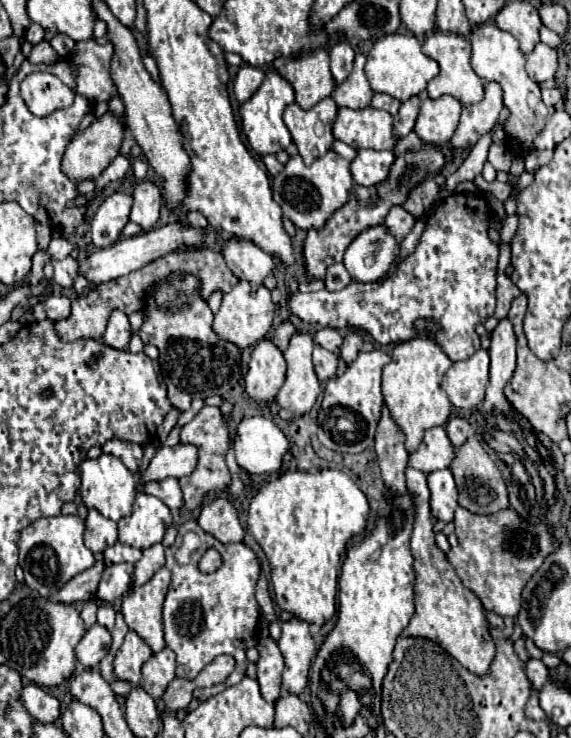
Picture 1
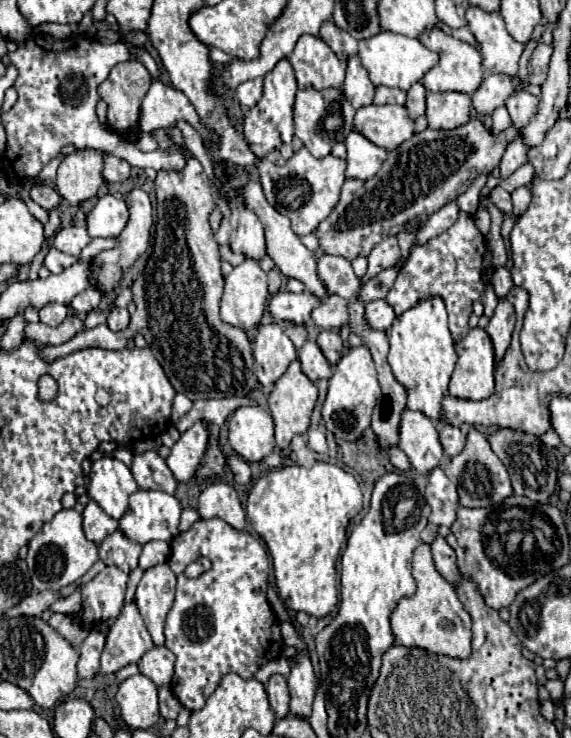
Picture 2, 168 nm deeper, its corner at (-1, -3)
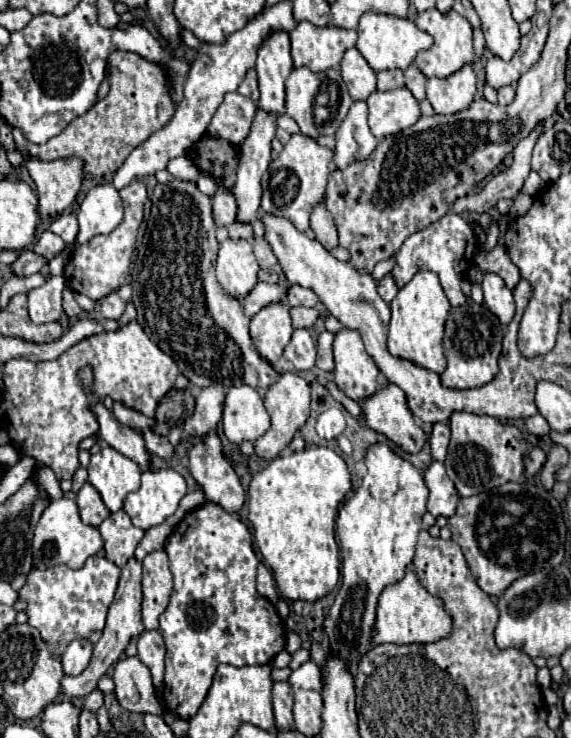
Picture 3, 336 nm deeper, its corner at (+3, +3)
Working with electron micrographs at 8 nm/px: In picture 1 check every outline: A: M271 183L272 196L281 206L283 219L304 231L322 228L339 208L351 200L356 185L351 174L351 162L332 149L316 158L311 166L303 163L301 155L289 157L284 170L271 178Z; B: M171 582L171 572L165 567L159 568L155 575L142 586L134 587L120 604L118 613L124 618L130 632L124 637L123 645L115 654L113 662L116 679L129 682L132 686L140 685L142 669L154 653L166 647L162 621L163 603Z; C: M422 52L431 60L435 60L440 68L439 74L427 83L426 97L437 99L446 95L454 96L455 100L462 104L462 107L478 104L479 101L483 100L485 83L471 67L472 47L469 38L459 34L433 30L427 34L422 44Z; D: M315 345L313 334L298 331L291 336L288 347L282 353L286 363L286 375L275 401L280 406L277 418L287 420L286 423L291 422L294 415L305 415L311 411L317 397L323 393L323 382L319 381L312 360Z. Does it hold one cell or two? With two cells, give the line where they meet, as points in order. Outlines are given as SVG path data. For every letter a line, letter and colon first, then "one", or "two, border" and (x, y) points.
A: one
B: two, border (130, 632), (134, 631), (154, 652)
C: one
D: one

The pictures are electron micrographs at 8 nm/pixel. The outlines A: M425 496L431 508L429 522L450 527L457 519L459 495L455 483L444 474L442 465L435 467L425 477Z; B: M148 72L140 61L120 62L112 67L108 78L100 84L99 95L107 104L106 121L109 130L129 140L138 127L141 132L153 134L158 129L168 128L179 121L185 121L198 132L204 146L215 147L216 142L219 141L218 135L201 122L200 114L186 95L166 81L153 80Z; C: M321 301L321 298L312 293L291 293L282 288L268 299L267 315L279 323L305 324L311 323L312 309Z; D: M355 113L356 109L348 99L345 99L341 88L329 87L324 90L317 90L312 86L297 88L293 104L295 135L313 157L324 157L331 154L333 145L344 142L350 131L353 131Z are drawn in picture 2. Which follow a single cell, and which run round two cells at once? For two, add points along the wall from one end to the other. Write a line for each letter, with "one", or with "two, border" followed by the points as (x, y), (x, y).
A: one
B: two, border (153, 80), (142, 99), (138, 117), (139, 126)
C: one
D: one

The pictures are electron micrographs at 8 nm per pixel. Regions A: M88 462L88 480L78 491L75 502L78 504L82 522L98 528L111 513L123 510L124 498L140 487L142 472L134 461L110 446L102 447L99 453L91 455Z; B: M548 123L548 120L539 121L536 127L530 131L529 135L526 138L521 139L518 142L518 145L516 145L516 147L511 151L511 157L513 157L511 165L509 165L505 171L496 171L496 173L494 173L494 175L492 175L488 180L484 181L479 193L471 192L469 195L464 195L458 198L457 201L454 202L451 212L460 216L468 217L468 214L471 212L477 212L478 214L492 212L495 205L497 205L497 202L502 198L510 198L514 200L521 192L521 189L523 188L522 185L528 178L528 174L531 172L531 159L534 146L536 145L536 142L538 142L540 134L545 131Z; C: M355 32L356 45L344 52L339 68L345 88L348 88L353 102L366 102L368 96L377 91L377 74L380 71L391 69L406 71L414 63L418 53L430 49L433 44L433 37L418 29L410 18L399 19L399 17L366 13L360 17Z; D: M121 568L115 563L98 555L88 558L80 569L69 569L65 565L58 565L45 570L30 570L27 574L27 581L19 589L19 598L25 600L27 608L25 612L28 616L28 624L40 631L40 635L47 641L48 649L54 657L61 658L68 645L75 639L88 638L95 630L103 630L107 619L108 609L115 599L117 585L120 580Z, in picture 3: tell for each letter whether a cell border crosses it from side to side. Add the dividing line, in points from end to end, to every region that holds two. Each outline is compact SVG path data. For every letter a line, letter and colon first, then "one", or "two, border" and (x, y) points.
A: two, border (87, 482), (95, 488), (103, 504), (111, 512)
B: one
C: two, border (354, 48), (365, 60), (377, 73)
D: one

